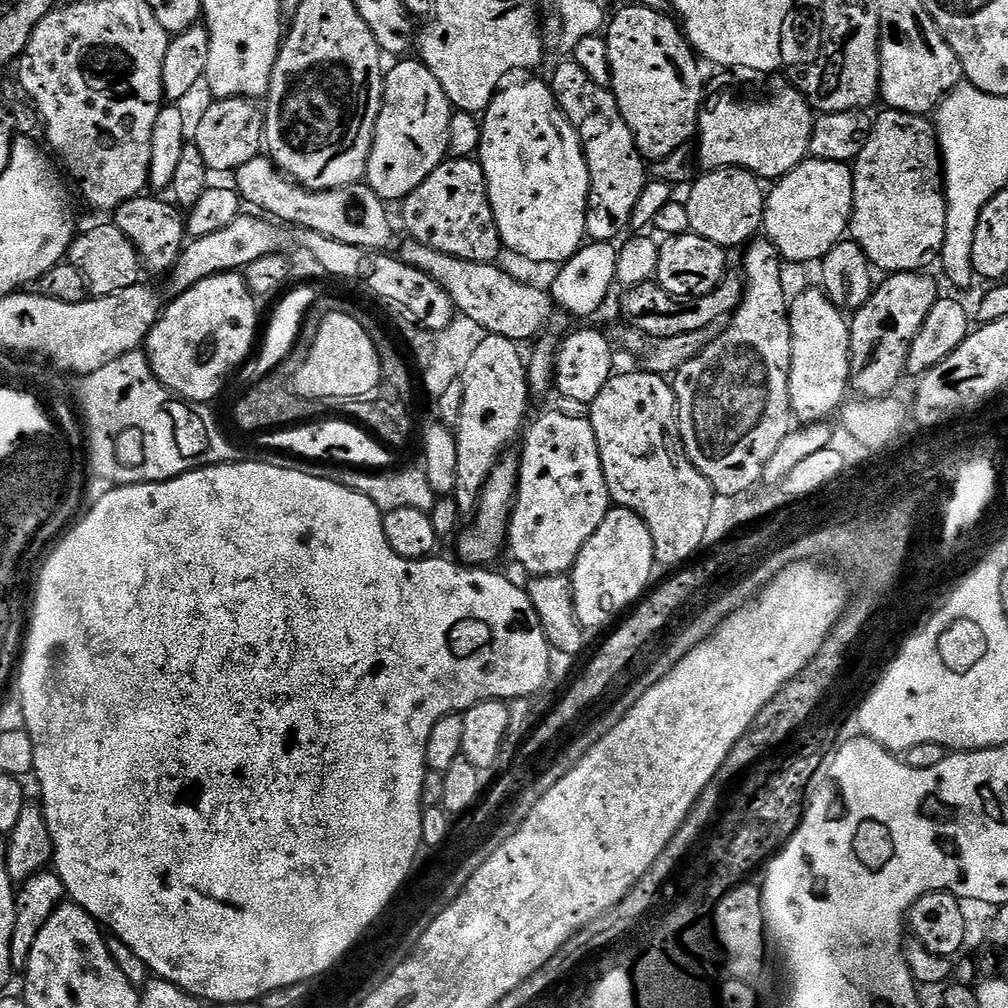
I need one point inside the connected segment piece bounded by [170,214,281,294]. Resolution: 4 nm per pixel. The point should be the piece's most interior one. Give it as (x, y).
(247, 239)

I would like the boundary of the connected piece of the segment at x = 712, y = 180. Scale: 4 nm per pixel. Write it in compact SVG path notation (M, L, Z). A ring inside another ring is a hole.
M714 168L697 175L687 189L690 231L725 250L736 248L739 244L747 245L761 231L764 223L766 192L760 187L761 181L744 168Z

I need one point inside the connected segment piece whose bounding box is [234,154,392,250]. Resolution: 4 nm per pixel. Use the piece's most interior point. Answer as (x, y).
(355, 215)

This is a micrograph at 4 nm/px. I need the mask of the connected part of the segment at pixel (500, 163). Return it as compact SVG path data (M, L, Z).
M524 80L521 84L511 84L509 83L503 90L497 92L496 97L490 102L490 106L482 113L481 120L484 121L480 124L480 156L478 155L478 162L482 166L484 177L488 183L488 201L492 207L492 213L500 231L500 239L505 249L516 251L518 254L525 255L526 258L533 259L536 262L550 262L563 265L582 247L586 240L588 194L592 191L592 187L590 186L590 174L586 166L584 151L580 145L578 134L571 126L564 126L564 129L560 132L559 126L556 125L563 125L565 123L564 111L556 105L556 96L545 81L544 84L540 80Z

